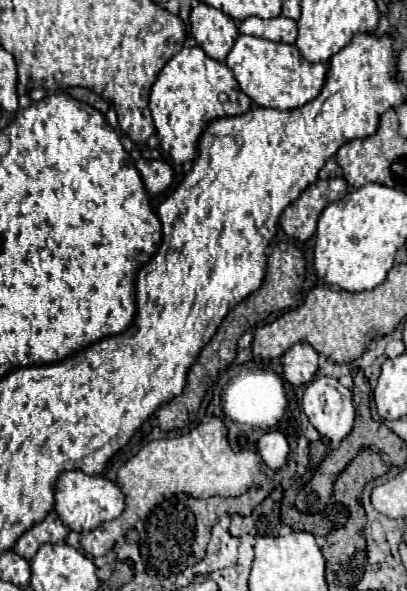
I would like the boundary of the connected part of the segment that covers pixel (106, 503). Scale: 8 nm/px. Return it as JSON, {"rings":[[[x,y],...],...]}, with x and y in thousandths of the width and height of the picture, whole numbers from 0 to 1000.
{"rings":[[[177,795],[177,799],[157,799],[143,816],[138,816],[138,832],[133,832],[133,863],[143,866],[152,887],[172,897],[231,897],[241,893],[251,883],[280,880],[300,870],[305,863],[305,839],[295,832],[295,826],[251,809],[251,805],[216,805],[201,795]]]}

